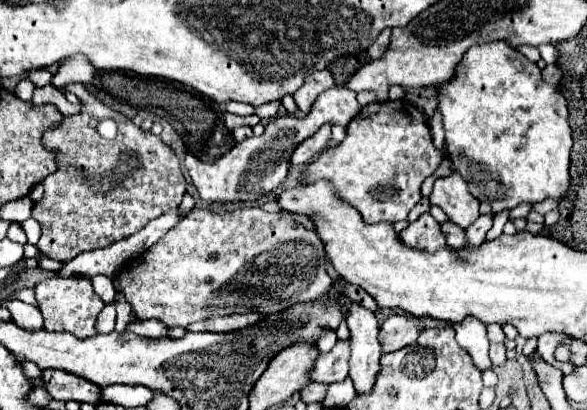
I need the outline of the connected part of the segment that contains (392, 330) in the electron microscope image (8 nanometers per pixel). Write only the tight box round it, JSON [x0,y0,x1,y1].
[378,315,450,353]

